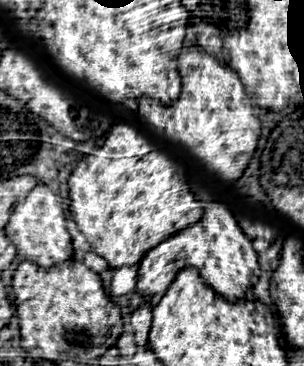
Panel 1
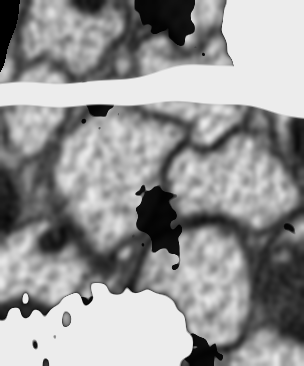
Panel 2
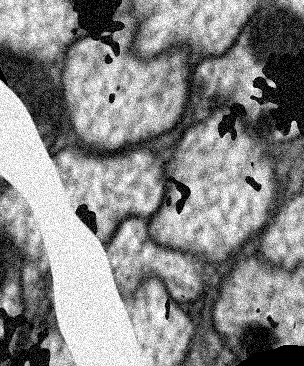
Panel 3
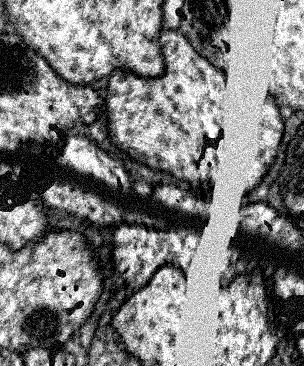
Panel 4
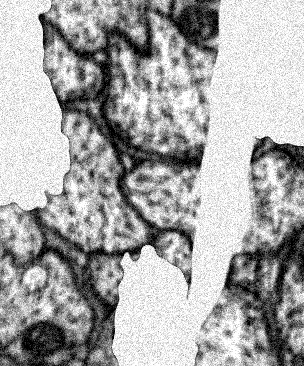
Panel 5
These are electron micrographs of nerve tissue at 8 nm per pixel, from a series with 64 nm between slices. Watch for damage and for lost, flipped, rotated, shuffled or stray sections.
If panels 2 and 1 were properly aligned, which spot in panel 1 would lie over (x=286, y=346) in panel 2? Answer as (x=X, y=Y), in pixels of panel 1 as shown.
(x=289, y=85)

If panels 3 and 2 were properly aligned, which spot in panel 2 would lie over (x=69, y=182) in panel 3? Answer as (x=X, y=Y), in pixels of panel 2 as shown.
(x=253, y=202)

